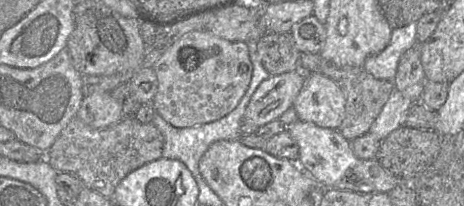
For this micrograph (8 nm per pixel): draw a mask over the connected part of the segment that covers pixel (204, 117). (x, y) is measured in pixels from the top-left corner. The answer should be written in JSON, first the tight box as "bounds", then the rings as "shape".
{"bounds":[152,30,252,128],"shape":[[[208,30],[191,31],[173,43],[152,67],[158,80],[152,105],[167,123],[187,128],[228,115],[239,104],[252,79],[249,44],[218,37]]]}

